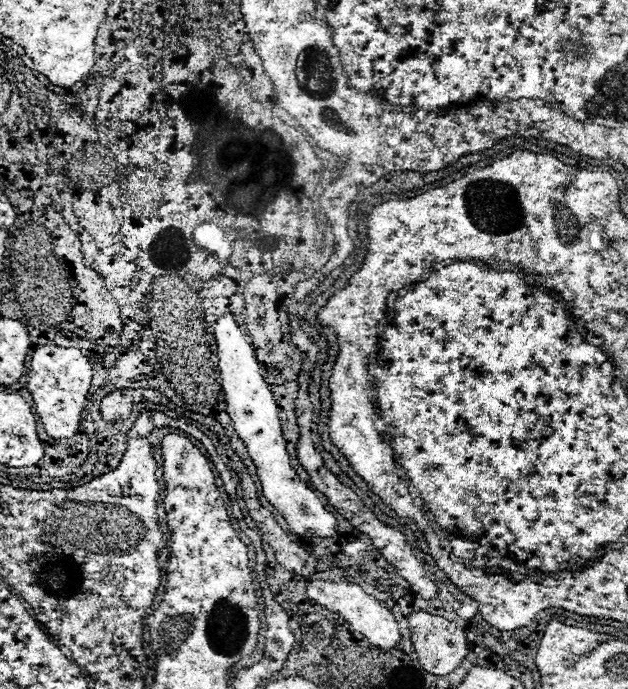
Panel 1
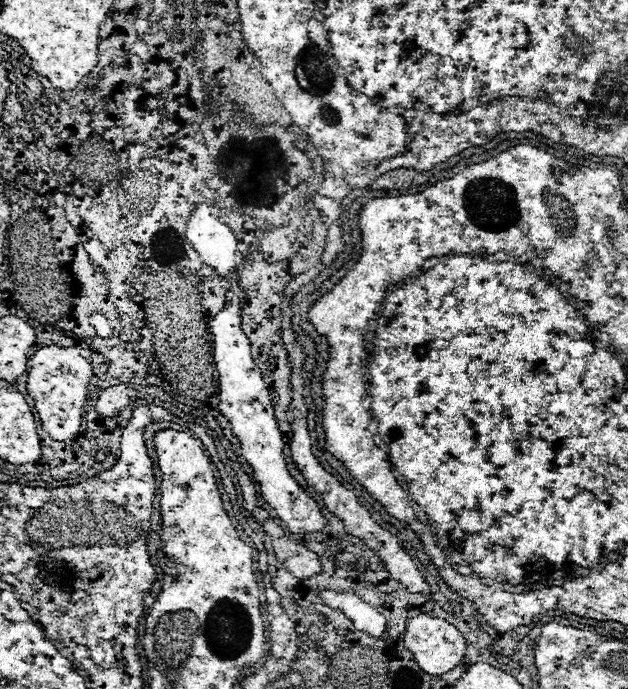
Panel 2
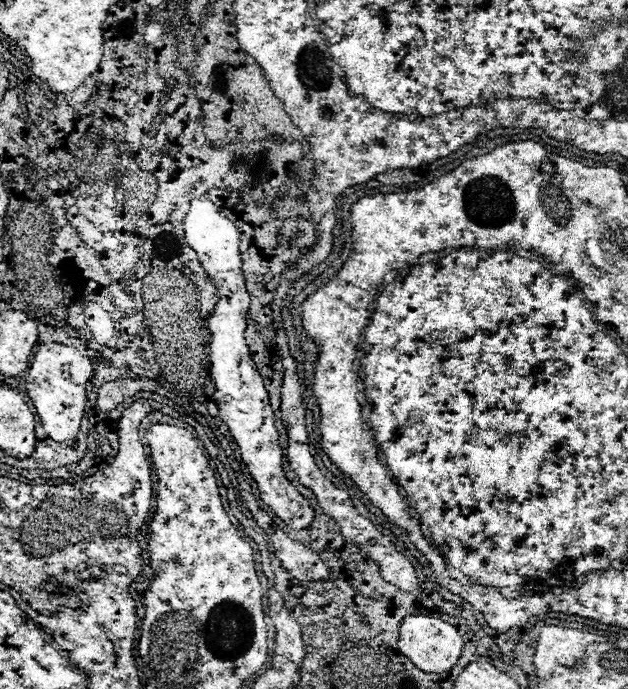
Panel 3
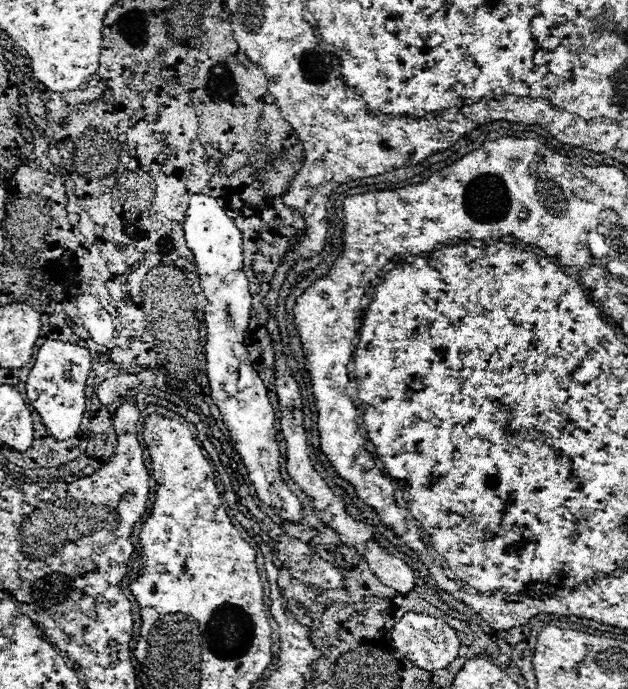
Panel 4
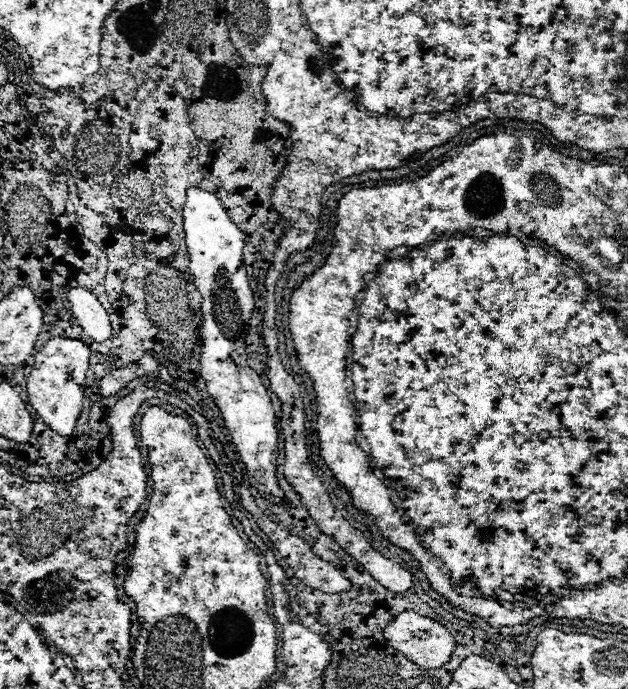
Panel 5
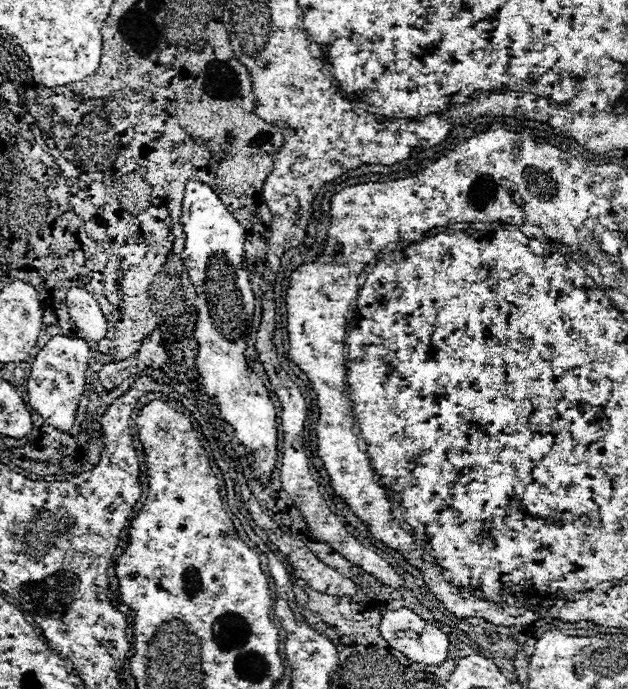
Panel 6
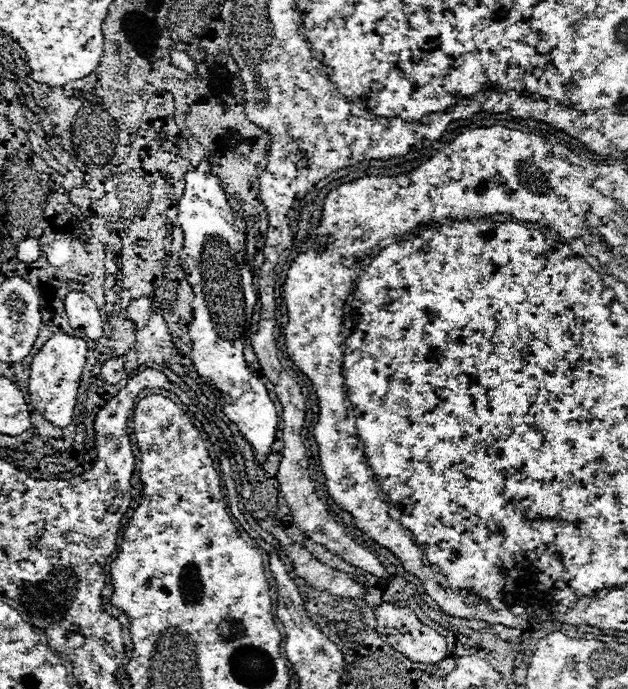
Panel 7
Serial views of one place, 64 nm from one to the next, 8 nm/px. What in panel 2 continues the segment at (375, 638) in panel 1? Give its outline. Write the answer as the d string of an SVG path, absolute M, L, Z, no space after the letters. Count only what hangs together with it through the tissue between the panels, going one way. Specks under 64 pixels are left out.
M324 590L322 598L326 604L330 604L336 610L342 610L358 630L364 630L376 638L382 636L386 630L386 618L376 612L370 604L362 602L354 592L334 592L334 590Z

